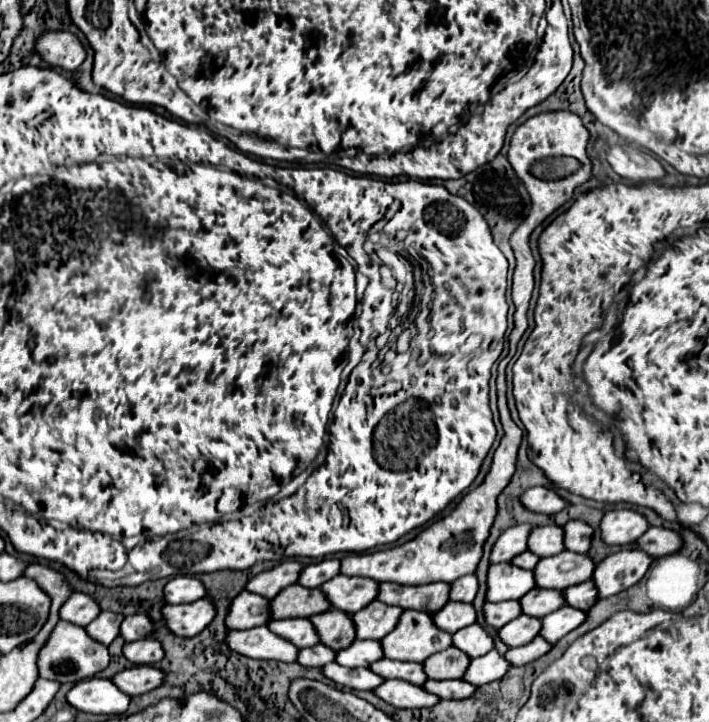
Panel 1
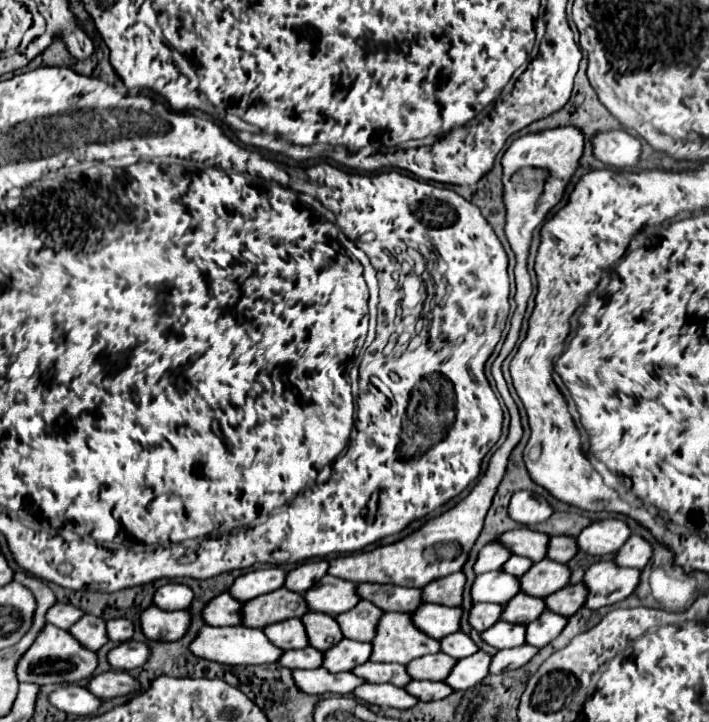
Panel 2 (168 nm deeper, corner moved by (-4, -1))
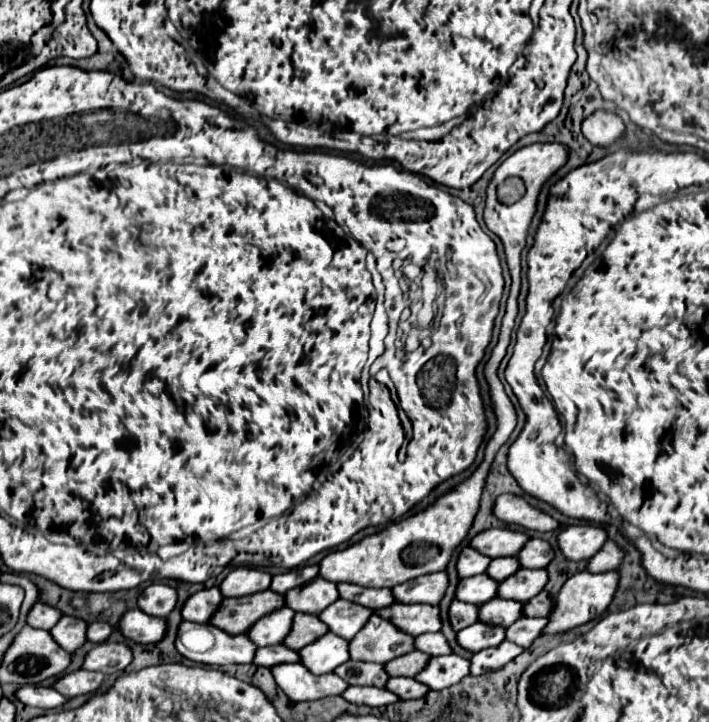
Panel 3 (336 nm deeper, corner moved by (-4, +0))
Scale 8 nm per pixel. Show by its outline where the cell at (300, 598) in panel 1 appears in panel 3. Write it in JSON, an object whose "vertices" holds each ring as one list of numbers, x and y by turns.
{"vertices":[[269,589,259,595,245,595,243,599,223,599,219,611,215,611,211,619,211,625,223,627,223,631,231,631,231,635,247,633,257,619,283,605,283,597]]}

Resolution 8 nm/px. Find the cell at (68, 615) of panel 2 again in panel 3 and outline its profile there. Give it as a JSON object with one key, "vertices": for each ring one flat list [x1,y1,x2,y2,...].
{"vertices":[[37,601,27,615,27,625,35,627,35,629,51,629,59,617,61,617,61,613,55,607,49,607,49,605]]}

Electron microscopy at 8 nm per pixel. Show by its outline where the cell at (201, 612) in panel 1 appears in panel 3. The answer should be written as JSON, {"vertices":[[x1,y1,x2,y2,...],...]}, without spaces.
{"vertices":[[131,609,119,619,119,631,135,643,157,643,165,635,165,619,149,617,141,609]]}

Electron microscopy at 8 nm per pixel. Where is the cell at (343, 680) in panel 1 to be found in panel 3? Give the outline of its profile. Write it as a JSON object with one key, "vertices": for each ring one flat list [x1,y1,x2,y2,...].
{"vertices":[[281,663,281,667,271,667,271,673,283,693,291,701,313,701,329,695,341,695,349,685,337,675,311,675,299,663]]}

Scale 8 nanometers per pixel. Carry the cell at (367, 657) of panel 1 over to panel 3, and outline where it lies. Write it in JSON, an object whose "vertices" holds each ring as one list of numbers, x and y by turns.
{"vertices":[[327,631,315,643,309,643,307,647,299,649,301,665,307,667,315,675,331,673,337,665,341,665,349,659,349,649,347,647,349,645,347,645,345,639]]}

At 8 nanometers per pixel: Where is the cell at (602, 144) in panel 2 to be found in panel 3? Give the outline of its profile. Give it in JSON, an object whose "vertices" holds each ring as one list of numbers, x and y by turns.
{"vertices":[[599,109,583,121,581,131,593,145,605,147,605,145,615,143,625,133,625,125,617,113]]}

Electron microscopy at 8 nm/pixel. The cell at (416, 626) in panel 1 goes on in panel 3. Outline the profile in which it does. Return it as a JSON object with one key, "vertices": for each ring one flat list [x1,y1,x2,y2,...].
{"vertices":[[371,615,365,627,349,641,349,651,353,661,373,661,387,663,399,655,411,653,413,637,395,629,393,623]]}

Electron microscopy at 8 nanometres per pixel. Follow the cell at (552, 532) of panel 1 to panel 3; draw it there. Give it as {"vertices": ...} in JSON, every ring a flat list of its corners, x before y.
{"vertices":[[487,529,483,533,477,533,469,545,477,549,479,553,495,559,495,557,513,557,521,551,529,537,519,531,509,529]]}

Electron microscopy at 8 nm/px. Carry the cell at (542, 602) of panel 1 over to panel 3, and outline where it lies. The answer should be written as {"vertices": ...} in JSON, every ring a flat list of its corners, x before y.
{"vertices":[[491,599,491,603,483,603,479,607,479,621,487,625,497,625,497,627,509,627,521,617,523,605,517,601,507,601,507,599]]}

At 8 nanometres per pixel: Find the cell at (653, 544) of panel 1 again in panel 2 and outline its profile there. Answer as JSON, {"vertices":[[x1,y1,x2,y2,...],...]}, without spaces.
{"vertices":[[633,534,627,540,627,544,617,552,615,562,619,566,631,566,631,568,643,570,647,566,647,562,651,560,651,556,653,556,653,546,645,538]]}

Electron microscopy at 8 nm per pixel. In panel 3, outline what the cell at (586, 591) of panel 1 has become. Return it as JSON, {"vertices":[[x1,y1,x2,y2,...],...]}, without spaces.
{"vertices":[[545,591,535,595,535,599,529,599,527,603,523,603,525,617,547,617,551,613,551,609,553,609,553,601]]}

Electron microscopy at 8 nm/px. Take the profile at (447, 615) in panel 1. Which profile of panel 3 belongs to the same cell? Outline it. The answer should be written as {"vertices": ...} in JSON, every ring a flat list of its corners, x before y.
{"vertices":[[393,603,391,607,383,607,383,611,373,611,375,615,391,621,397,629,417,637,421,633,433,633,441,629,439,607,435,605,405,605]]}

